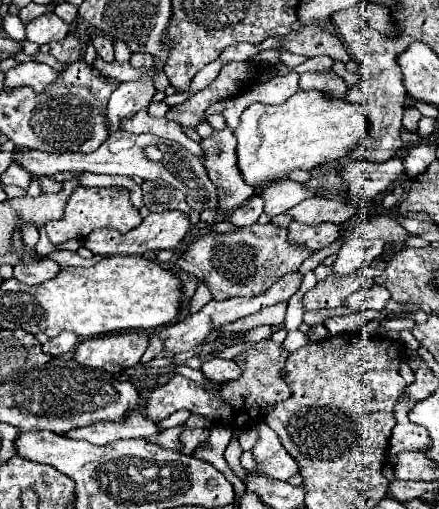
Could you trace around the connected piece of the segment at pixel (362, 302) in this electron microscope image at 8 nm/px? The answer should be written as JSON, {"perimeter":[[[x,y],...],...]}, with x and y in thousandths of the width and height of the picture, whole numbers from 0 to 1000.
{"perimeter":[[[847,560],[843,568],[820,568],[820,572],[802,576],[802,580],[784,591],[784,599],[797,603],[797,607],[806,607],[806,611],[834,611],[834,607],[856,607],[856,611],[866,611],[866,607],[879,603],[884,591],[888,591],[884,568],[875,568],[875,564],[866,564],[866,560]]]}

